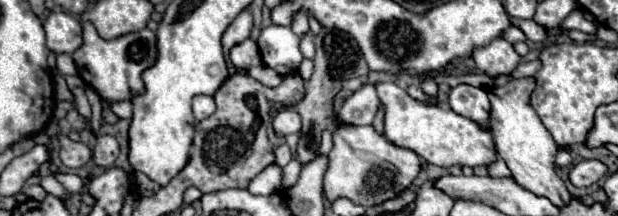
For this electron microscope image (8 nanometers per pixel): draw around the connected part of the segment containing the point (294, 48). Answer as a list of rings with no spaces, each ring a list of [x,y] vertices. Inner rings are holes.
[[[276,24],[264,28],[258,38],[258,48],[262,62],[272,70],[276,70],[280,76],[298,72],[302,52],[300,52],[300,40],[292,32],[292,28]]]

